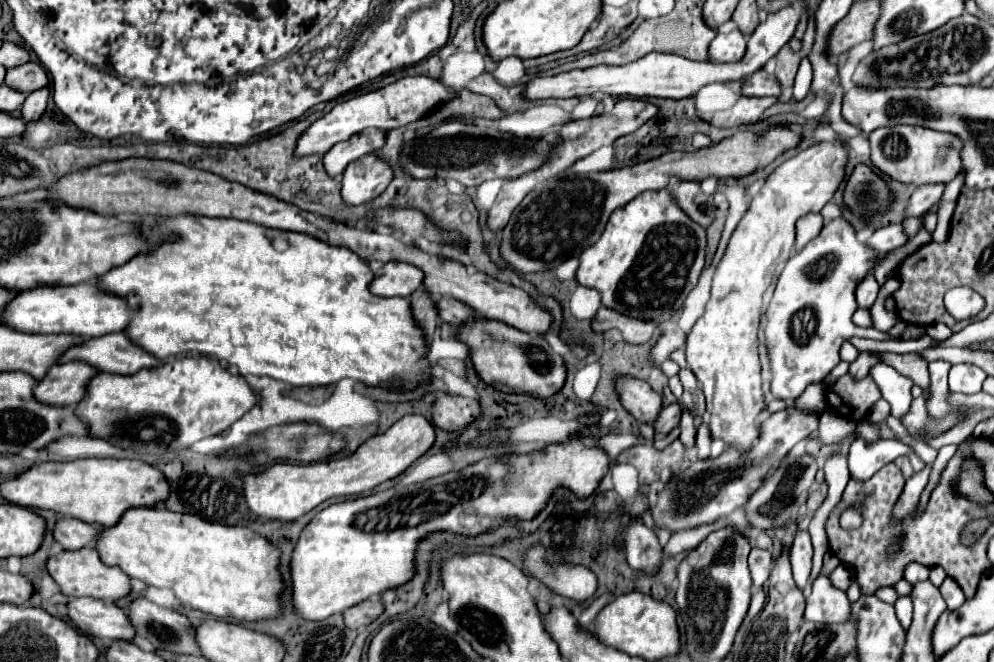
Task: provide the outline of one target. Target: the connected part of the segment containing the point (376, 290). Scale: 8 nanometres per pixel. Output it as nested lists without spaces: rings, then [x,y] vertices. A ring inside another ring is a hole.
[[[402,261],[384,263],[370,281],[370,293],[378,297],[408,297],[422,285],[424,273]]]

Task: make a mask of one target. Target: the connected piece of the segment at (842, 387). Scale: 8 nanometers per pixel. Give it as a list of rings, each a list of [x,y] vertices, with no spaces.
[[[842,375],[836,379],[834,385],[826,389],[830,407],[852,421],[862,421],[862,417],[870,413],[870,407],[874,407],[880,397],[882,395],[870,377],[854,381],[850,375]]]

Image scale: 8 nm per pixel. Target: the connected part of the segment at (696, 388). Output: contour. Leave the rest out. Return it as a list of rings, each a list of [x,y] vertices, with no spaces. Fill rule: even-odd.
[[[680,369],[678,371],[678,377],[680,377],[682,387],[684,387],[682,401],[692,411],[692,409],[698,407],[698,401],[704,401],[704,393],[700,389],[700,383],[696,381],[696,377],[694,377],[694,373],[690,369]]]

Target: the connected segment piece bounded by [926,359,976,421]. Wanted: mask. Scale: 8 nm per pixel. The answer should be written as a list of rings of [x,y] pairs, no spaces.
[[[932,361],[930,363],[930,387],[928,387],[928,399],[926,399],[926,409],[930,417],[940,419],[946,417],[948,413],[960,413],[960,421],[966,421],[976,409],[970,407],[956,407],[950,403],[950,389],[948,389],[948,361]]]

